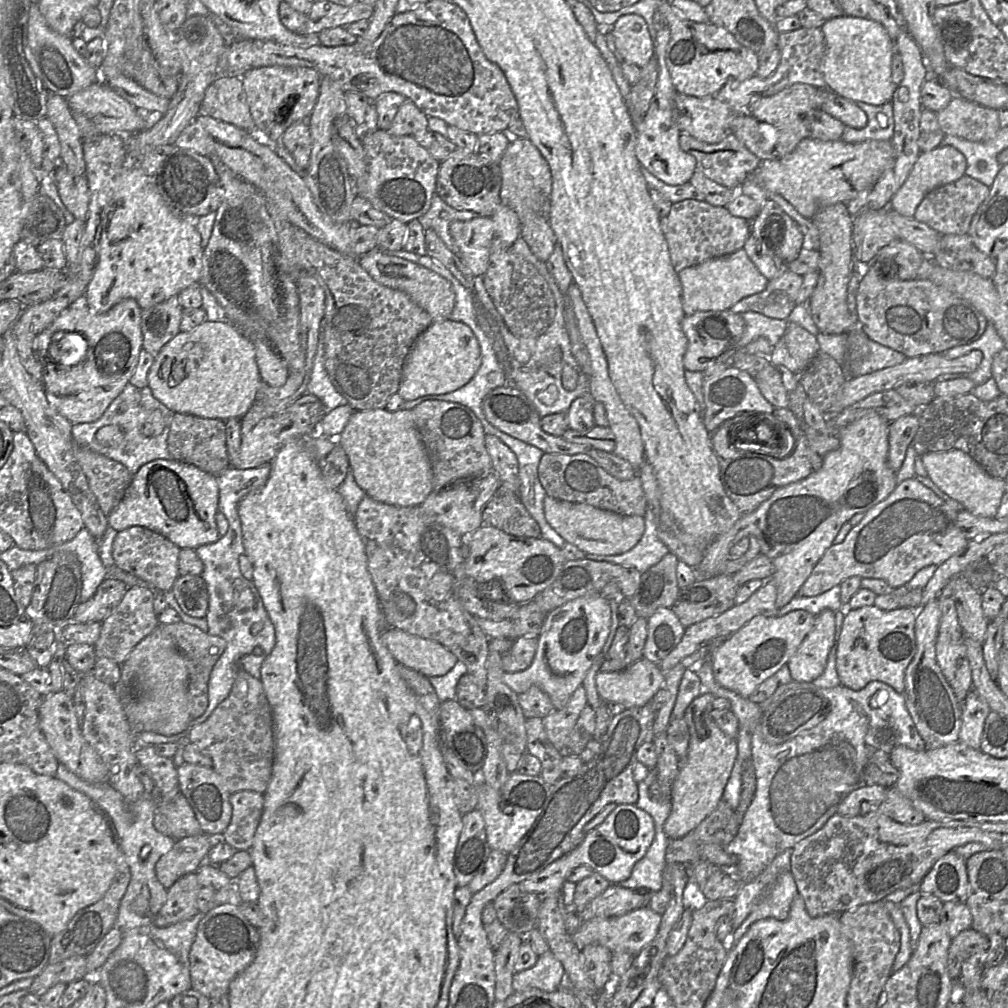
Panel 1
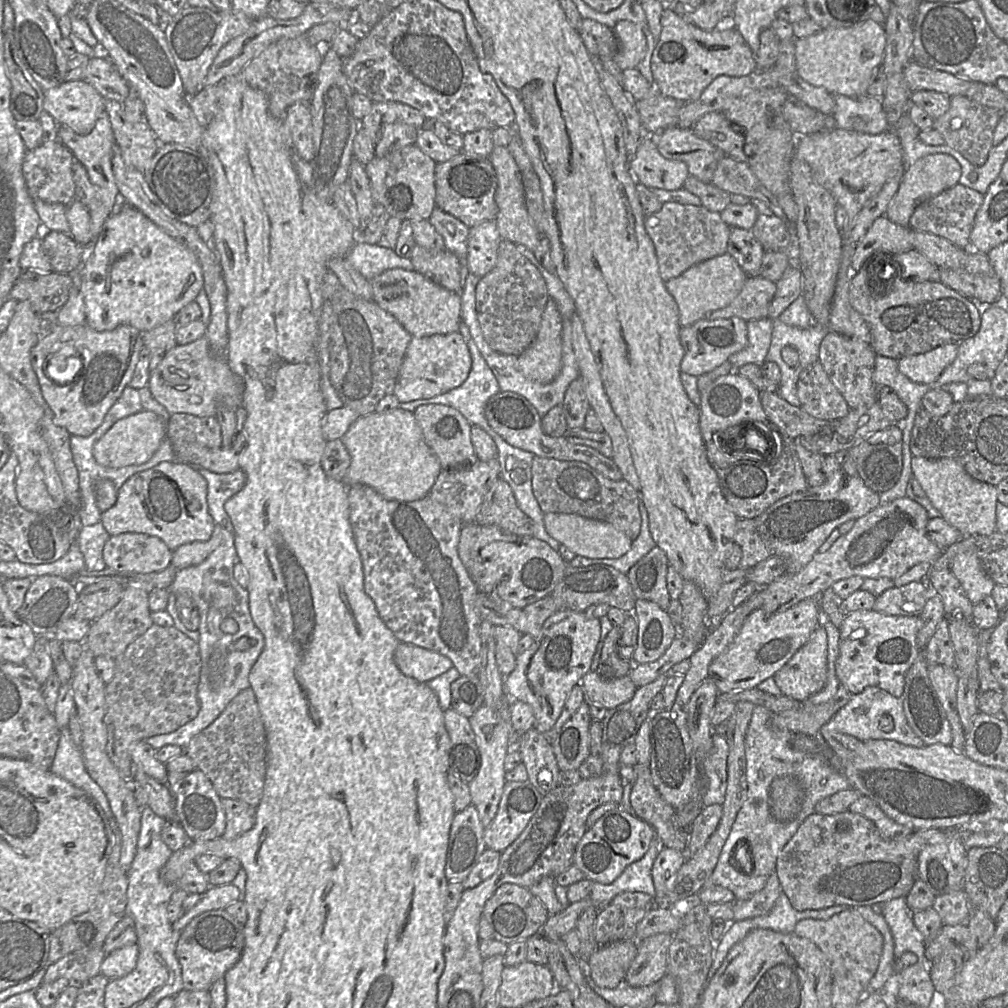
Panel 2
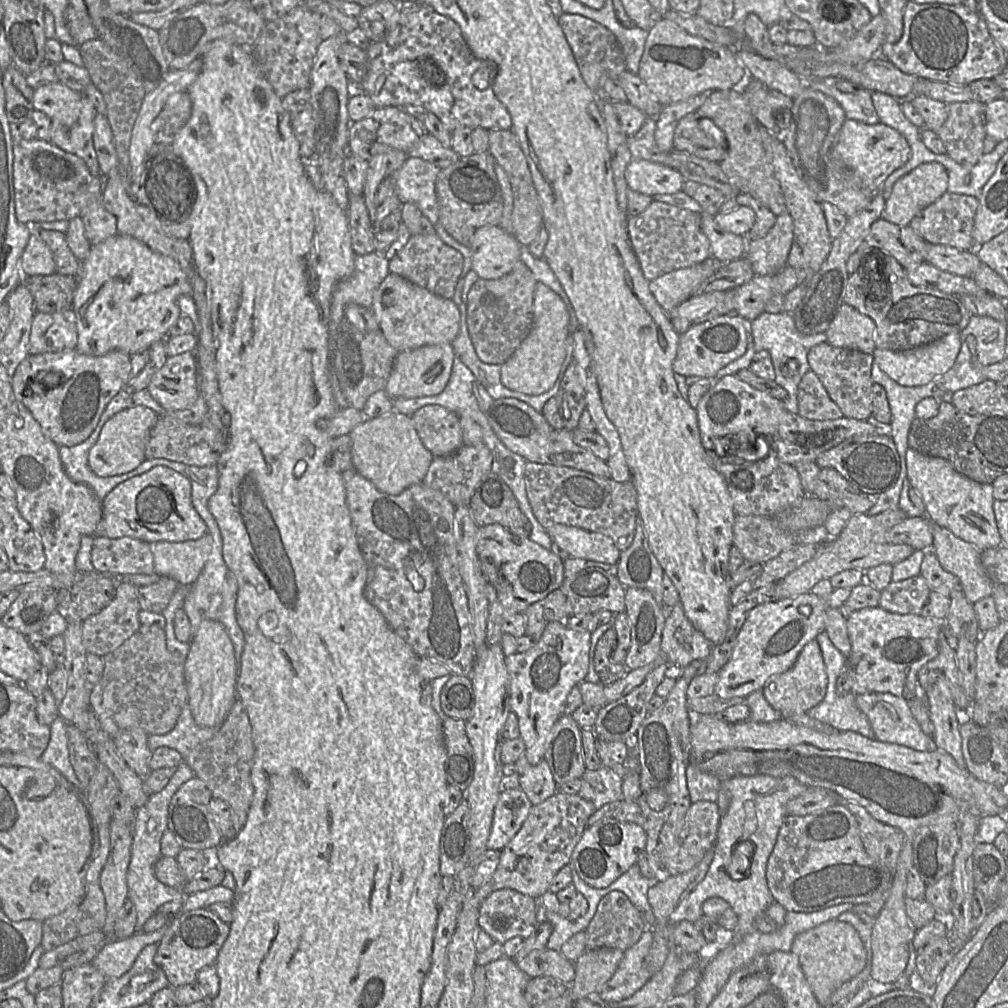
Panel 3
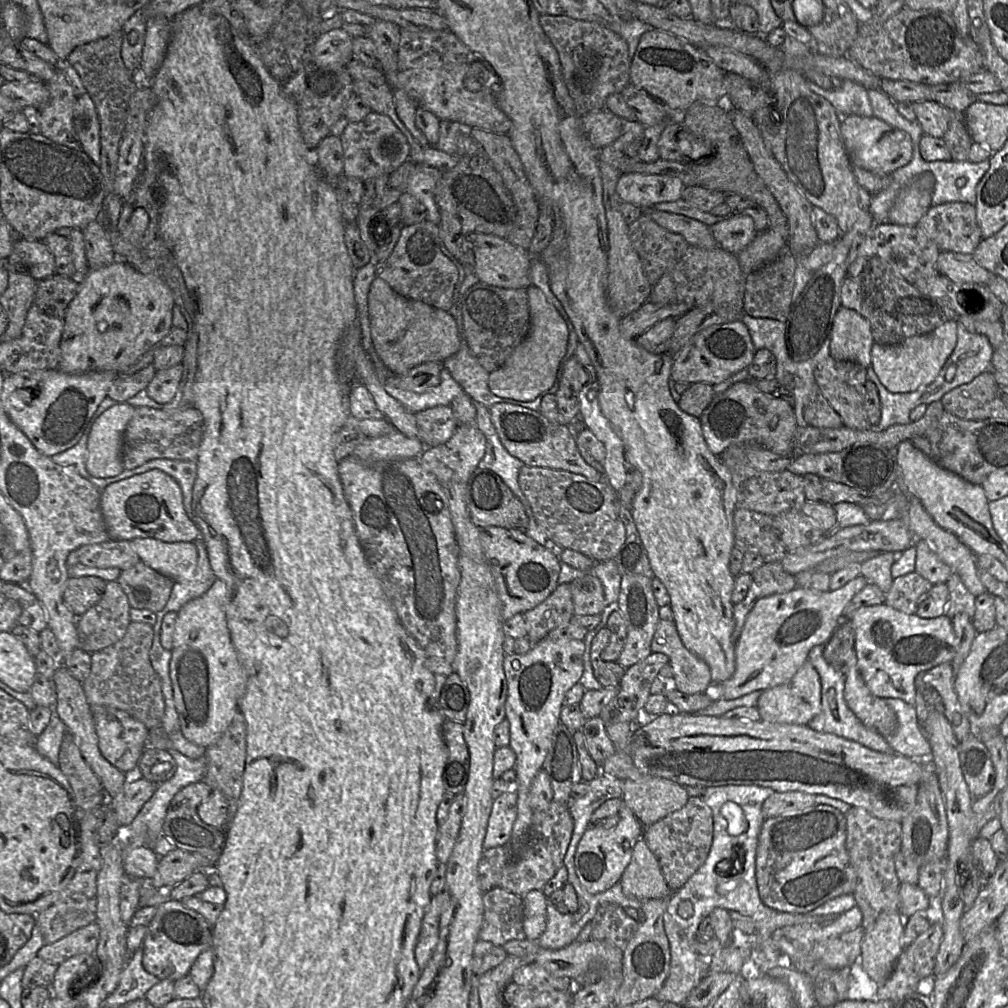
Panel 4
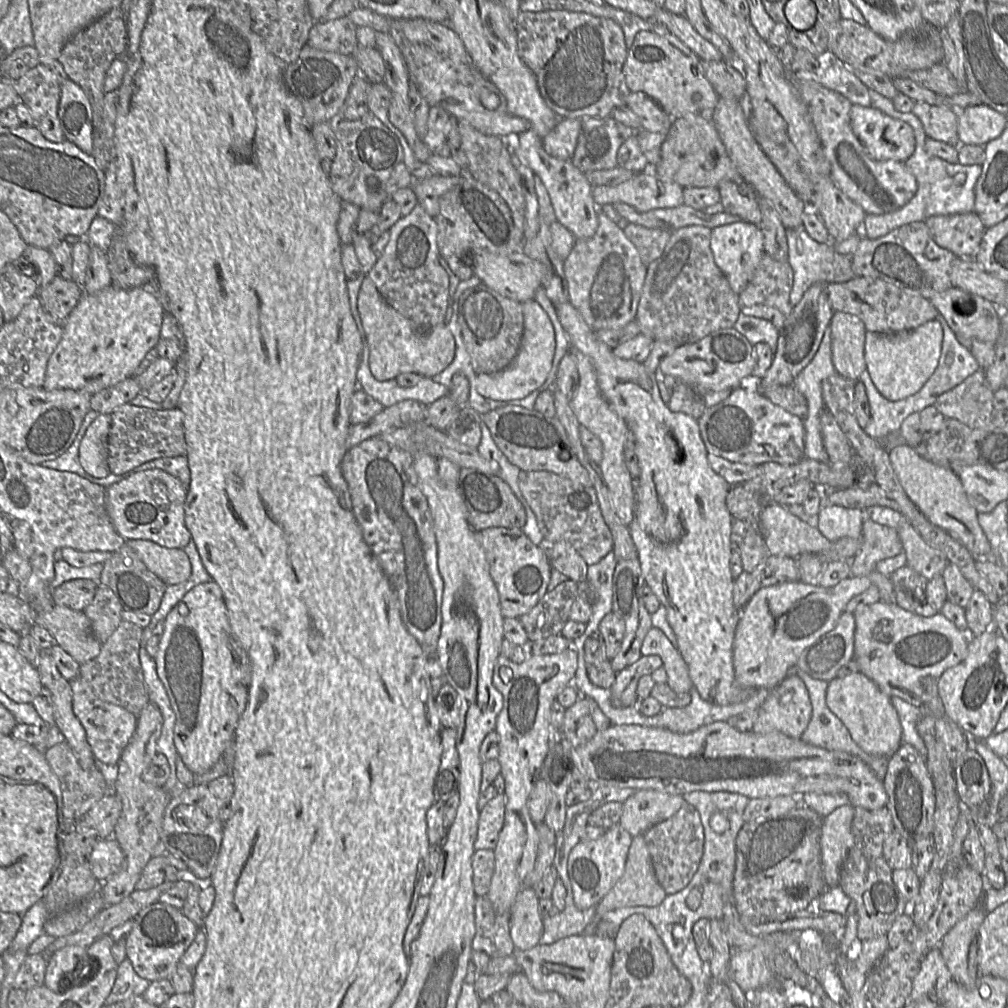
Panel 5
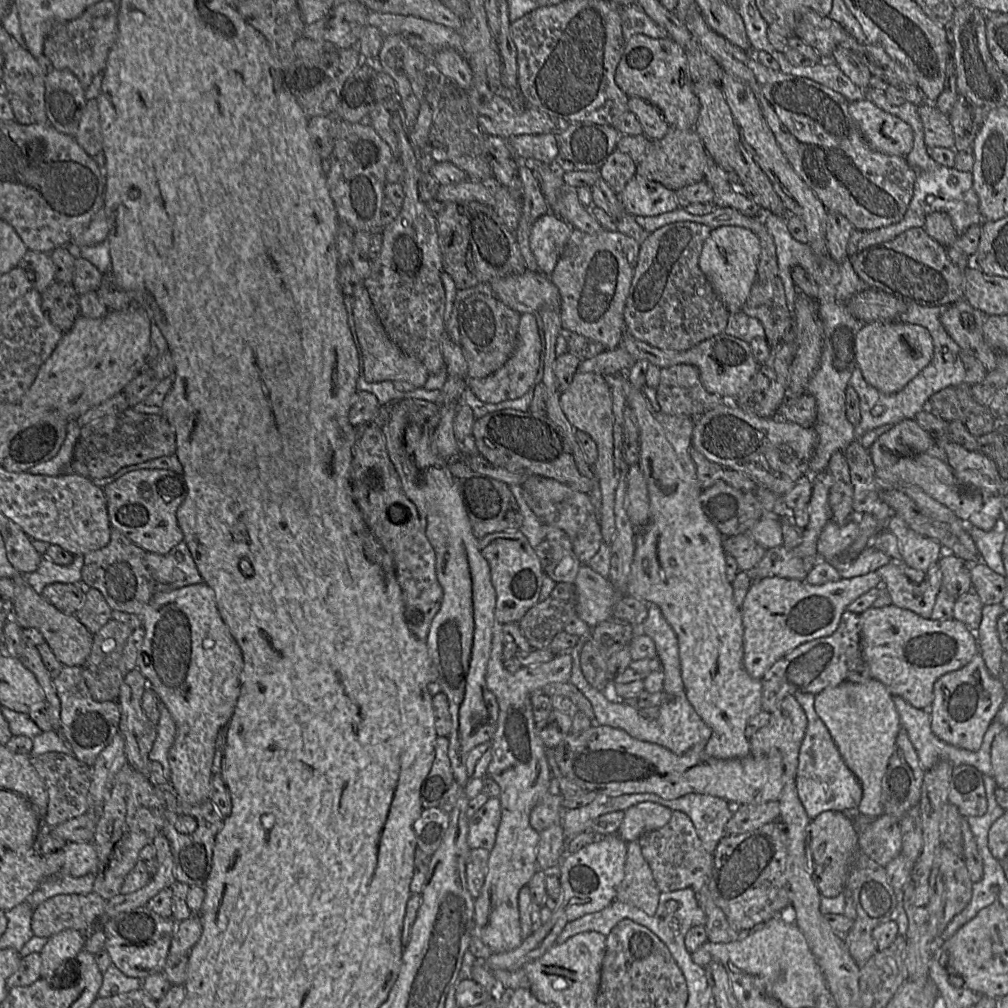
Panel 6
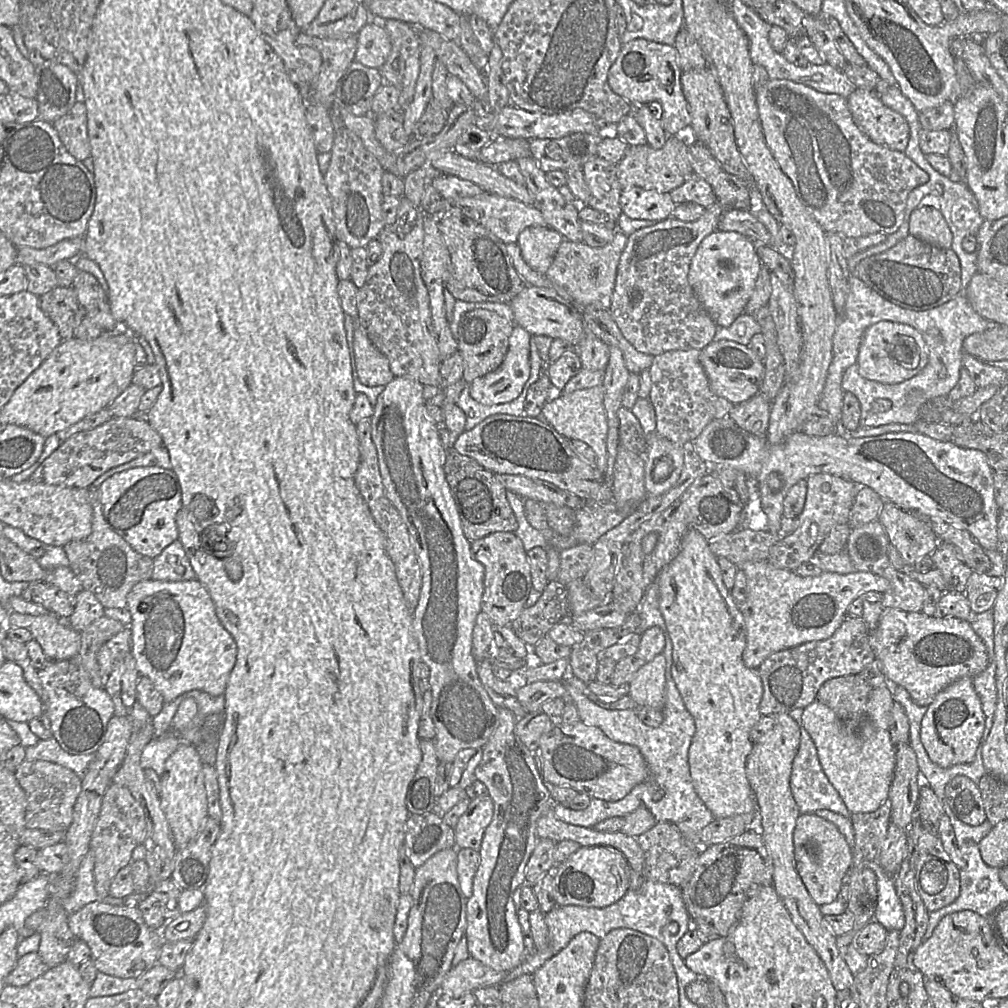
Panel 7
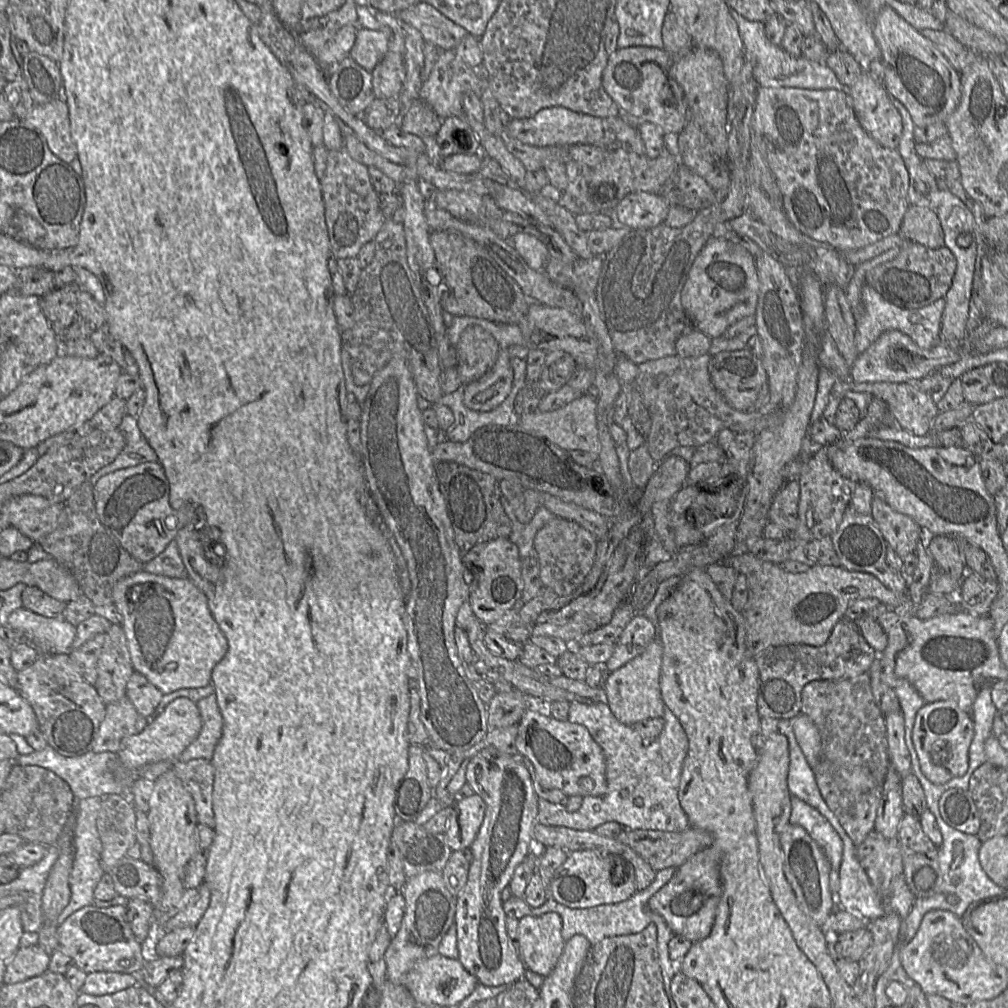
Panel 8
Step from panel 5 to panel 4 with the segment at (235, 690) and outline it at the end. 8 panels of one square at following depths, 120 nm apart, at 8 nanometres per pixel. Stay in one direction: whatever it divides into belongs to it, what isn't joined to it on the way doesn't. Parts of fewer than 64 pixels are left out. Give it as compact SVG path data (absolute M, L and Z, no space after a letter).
M220 579L203 595L185 603L177 611L170 650L169 676L180 731L187 740L205 748L227 730L246 688L246 672L230 639L226 604L227 586Z

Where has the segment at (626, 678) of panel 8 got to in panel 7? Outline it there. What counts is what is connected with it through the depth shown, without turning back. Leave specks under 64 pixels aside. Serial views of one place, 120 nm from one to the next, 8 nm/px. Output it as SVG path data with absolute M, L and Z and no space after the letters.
M666 642L662 653L643 665L630 679L629 695L637 707L647 706L662 711L665 706Z

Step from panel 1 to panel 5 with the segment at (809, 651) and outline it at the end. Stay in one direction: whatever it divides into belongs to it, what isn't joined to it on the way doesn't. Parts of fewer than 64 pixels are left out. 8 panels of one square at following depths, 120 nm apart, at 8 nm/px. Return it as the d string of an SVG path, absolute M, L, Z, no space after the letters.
M790 673L772 688L758 708L752 731L758 734L781 732L800 739L812 716L808 690L797 673Z

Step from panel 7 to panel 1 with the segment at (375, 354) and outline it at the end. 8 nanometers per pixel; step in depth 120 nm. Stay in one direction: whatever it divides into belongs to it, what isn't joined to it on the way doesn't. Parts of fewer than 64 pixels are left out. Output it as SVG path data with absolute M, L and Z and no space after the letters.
M379 247L361 255L359 263L379 284L406 293L433 321L449 319L455 304L455 293L451 283L444 277L416 263L393 256Z

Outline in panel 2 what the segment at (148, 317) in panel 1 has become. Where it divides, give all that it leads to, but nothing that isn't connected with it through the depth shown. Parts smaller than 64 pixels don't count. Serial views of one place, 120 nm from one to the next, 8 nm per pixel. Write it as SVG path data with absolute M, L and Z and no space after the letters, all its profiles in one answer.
M171 319L152 330L142 332L142 343L150 353L150 372L160 363L164 356L176 345L177 324Z

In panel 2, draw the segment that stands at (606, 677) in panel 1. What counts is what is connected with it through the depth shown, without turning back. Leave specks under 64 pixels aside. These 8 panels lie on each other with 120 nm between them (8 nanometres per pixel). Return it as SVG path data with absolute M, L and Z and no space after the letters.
M596 671L587 672L580 680L585 701L589 704L601 704L607 709L615 708L631 700L637 687L627 675L614 680L601 677Z

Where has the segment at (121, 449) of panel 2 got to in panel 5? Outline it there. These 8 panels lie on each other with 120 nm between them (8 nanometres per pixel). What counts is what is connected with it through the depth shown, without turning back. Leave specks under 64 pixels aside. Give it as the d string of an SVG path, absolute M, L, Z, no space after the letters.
M100 414L88 427L79 447L79 462L90 476L104 478L110 474L107 464L107 439L110 414Z

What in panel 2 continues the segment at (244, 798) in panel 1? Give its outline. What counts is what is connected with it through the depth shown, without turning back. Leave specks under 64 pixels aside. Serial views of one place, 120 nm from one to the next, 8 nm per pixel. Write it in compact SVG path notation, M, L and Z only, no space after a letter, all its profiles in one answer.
M222 798L221 803L226 816L226 826L222 838L236 839L254 826L256 807L230 798Z

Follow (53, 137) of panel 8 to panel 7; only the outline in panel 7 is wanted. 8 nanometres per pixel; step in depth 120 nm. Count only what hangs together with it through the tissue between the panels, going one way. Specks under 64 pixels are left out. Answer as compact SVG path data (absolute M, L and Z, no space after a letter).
M76 102L71 110L53 123L68 152L78 161L91 154L87 133L87 109L84 102Z

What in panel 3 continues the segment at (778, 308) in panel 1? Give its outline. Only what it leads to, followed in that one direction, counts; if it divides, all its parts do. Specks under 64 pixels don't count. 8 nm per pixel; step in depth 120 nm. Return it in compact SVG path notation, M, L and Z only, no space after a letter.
M732 290L694 295L672 312L671 323L678 334L683 334L694 325L733 314L733 300Z

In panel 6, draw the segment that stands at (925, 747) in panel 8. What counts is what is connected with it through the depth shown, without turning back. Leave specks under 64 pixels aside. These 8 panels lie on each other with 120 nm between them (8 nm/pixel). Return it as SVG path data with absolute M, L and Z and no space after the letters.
M977 653L967 665L944 674L934 684L934 699L930 706L931 729L949 745L977 751L1006 699L1002 682L990 674L981 654Z

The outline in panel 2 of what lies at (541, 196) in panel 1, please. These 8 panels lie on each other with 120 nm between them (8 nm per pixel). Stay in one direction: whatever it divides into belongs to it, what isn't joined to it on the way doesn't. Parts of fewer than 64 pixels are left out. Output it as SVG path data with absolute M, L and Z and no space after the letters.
M495 146L489 155L489 159L493 164L498 180L495 199L499 209L496 224L500 236L514 244L523 244L533 251L538 246L543 234L529 217L519 167L506 146Z

